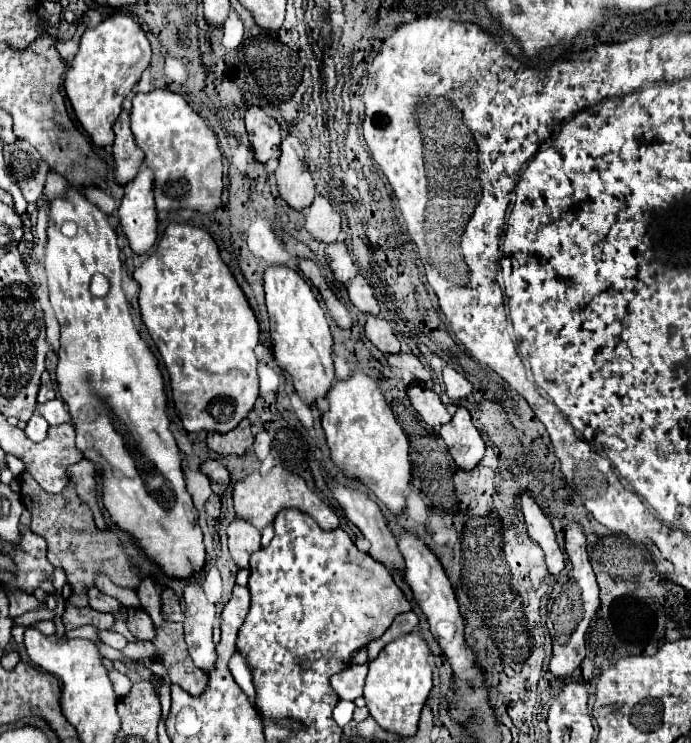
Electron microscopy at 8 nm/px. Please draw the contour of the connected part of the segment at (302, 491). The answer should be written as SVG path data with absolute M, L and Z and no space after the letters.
M275 466L271 468L267 474L261 474L259 470L251 472L249 476L245 476L243 480L239 480L235 486L233 486L233 504L235 504L235 512L237 516L245 518L247 522L251 522L255 528L263 530L269 522L275 520L277 512L283 510L283 508L299 508L303 512L307 512L311 518L315 518L315 522L323 528L323 530L335 530L339 528L341 520L339 520L339 514L329 506L325 504L307 484L305 480L283 468L283 466Z

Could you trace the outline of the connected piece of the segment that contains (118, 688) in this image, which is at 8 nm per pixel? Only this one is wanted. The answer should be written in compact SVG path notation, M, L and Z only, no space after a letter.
M111 670L111 672L109 672L109 678L111 678L113 690L115 690L115 694L117 694L119 698L123 698L123 696L127 696L127 694L131 692L133 682L131 682L125 674L119 674L117 670Z

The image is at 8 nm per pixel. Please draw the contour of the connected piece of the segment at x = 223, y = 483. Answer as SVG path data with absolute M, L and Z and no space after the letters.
M205 460L201 464L201 472L211 480L211 488L215 494L223 494L229 486L229 472L219 460Z

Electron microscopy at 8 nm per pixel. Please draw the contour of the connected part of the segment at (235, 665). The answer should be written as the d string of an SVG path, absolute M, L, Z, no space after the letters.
M233 654L233 656L231 656L231 660L229 660L229 670L231 670L231 674L233 674L235 682L239 684L239 688L247 694L247 698L251 700L251 704L255 706L255 710L261 714L261 710L257 708L257 702L255 702L255 686L253 686L253 676L251 676L249 668L245 666L245 662L243 662L243 658L241 658L239 654Z

